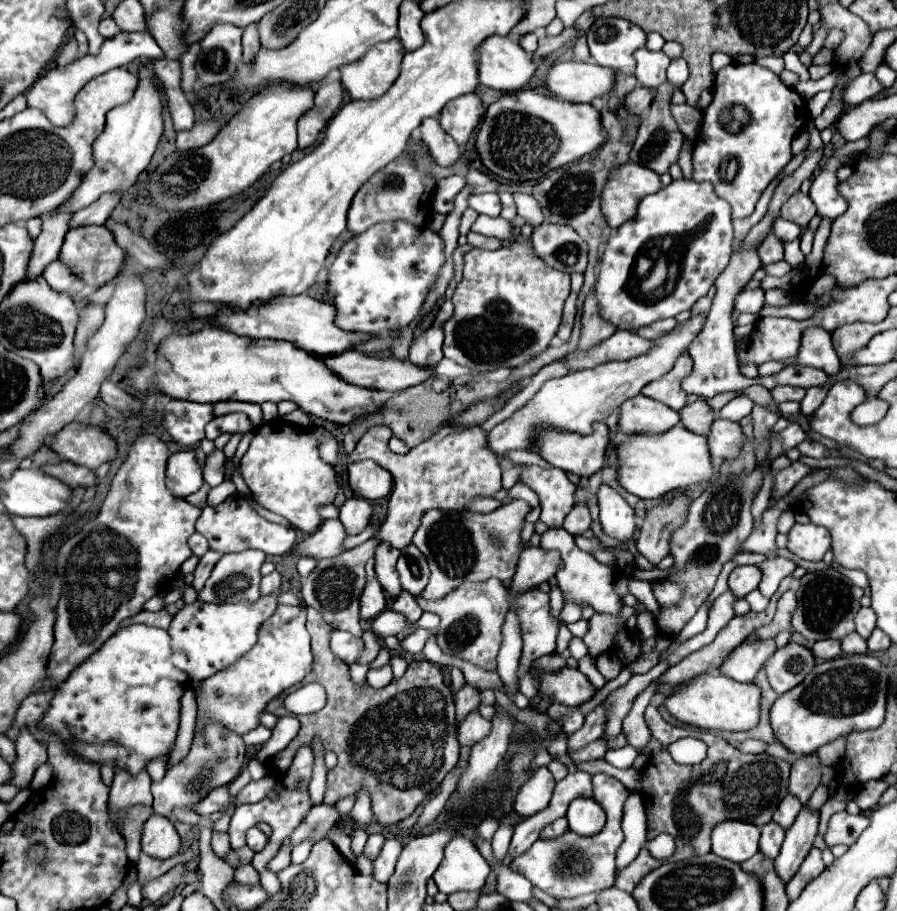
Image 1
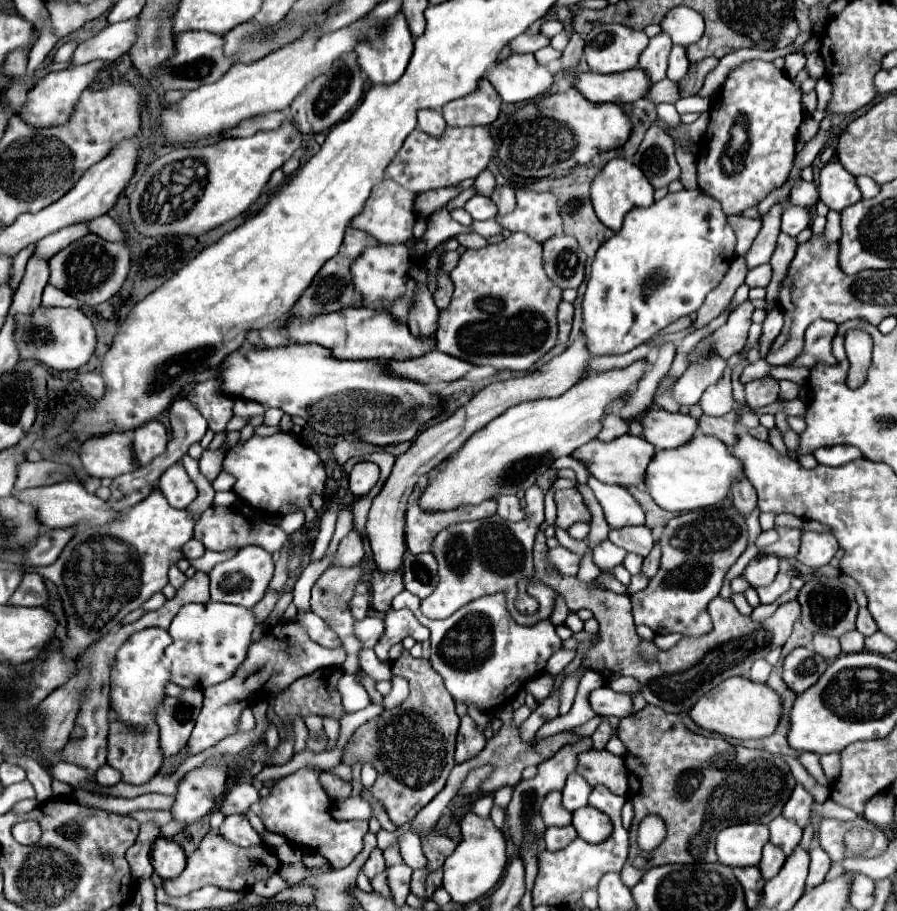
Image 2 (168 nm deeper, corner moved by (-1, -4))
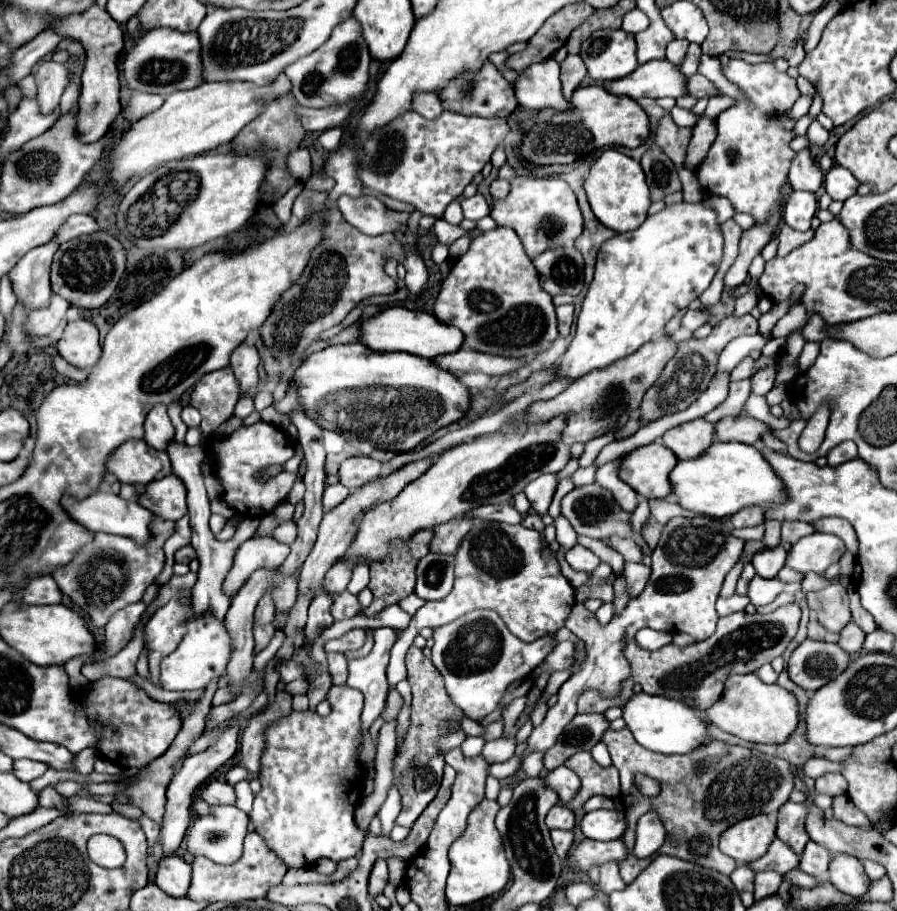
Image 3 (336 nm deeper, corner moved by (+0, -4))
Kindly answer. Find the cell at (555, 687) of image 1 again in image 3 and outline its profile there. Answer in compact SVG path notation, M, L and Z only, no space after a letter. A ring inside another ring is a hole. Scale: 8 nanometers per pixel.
M640 692L634 694L622 710L624 710L624 720L632 730L636 742L648 750L660 754L688 754L694 752L694 748L706 746L706 742L710 740L706 716L700 710L682 704L680 700L670 700L666 696L650 696Z

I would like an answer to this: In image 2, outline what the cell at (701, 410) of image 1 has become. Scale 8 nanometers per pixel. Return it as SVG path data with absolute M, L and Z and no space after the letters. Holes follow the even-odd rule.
M735 412L723 414L723 416L707 416L703 414L699 418L699 432L709 434L719 438L723 444L731 446L737 440L737 432L735 432Z

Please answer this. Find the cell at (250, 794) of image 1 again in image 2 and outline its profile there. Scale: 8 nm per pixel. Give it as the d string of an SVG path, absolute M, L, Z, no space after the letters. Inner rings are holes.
M247 782L245 784L237 784L223 798L219 810L225 816L229 816L229 814L245 814L255 800L259 800L259 792L253 788L253 784L247 784Z

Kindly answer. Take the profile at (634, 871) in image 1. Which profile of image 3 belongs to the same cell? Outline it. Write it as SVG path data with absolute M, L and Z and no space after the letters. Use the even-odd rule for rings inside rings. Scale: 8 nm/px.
M628 728L608 730L602 736L602 742L608 746L612 762L620 772L622 804L628 818L628 830L622 836L628 854L620 862L620 876L626 884L634 882L638 874L650 864L650 860L636 858L632 852L636 838L636 824L644 812L654 810L656 814L660 814L660 820L666 828L666 840L660 848L662 854L676 856L730 876L732 870L736 868L736 862L720 852L718 848L720 834L744 818L756 814L770 814L778 810L782 804L788 802L788 796L794 788L794 774L786 760L766 756L758 750L742 746L730 746L720 740L710 740L704 748L682 756L666 756L642 748L632 738L632 732ZM638 772L656 778L660 782L662 790L656 798L646 798L636 790L634 774Z

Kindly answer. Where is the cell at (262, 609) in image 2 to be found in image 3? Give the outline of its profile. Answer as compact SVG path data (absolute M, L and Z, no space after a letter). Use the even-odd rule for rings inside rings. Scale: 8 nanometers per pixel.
M268 624L268 626L254 626L254 650L256 650L256 654L268 646L268 642L274 636L274 632L276 632L276 628L272 624Z

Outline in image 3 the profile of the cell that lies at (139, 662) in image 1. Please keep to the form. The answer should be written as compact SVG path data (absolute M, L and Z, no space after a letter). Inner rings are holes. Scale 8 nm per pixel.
M178 598L158 608L146 624L146 648L150 652L160 652L162 656L174 652L182 640L182 634L186 634L184 624L190 618L192 606L180 604Z

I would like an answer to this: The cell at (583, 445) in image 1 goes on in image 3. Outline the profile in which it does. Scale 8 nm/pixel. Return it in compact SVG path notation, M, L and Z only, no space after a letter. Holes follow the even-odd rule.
M646 444L622 458L620 478L646 498L666 498L672 494L670 470L678 458L664 444Z

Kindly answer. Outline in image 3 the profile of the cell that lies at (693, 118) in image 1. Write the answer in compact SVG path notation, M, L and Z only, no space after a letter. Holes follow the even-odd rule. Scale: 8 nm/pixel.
M726 95L712 97L709 99L703 116L716 119L722 111L734 106L734 104L735 100Z

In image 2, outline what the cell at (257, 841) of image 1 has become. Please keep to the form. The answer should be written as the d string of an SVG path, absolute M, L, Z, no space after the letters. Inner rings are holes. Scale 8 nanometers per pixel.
M243 814L227 816L225 822L219 828L219 836L223 836L225 840L229 840L229 842L233 842L237 846L243 846L243 848L255 846L255 844L261 842L259 834L251 828L249 820Z

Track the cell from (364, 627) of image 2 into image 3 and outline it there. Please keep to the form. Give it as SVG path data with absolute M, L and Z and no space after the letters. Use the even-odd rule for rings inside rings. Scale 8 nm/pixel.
M354 628L350 632L346 632L344 636L340 638L334 638L334 640L328 640L324 644L324 650L326 652L348 652L348 650L358 650L364 646L364 640L366 640L366 632L362 628Z

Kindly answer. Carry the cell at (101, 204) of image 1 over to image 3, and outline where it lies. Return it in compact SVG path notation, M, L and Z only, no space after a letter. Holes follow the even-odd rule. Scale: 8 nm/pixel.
M54 242L42 244L30 250L8 272L18 304L24 306L26 312L32 312L34 308L46 308L46 304L50 304L50 298L52 298L50 264L56 250L58 250L58 244Z

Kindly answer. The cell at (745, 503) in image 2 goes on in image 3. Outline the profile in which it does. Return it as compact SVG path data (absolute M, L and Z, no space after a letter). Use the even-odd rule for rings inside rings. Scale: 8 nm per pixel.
M750 506L750 508L744 508L744 510L736 512L730 520L732 520L734 528L746 528L746 526L758 526L758 524L762 524L766 518L764 518L764 510L762 510L762 508Z

